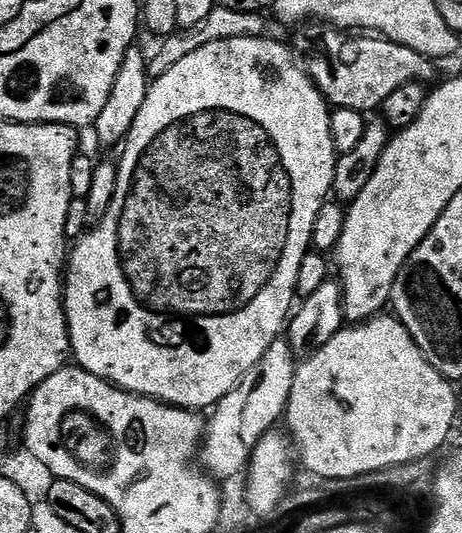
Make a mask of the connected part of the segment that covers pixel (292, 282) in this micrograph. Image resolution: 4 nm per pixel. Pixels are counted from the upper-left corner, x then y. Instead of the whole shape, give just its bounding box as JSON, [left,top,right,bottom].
[63,37,339,412]

